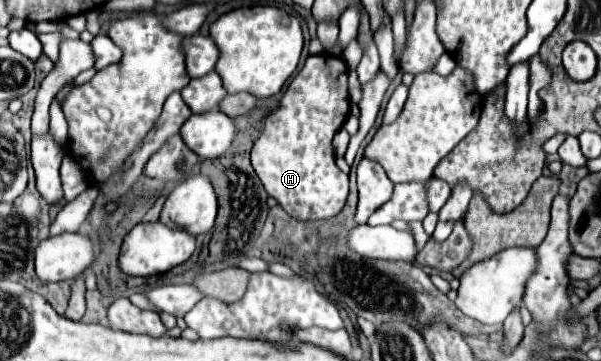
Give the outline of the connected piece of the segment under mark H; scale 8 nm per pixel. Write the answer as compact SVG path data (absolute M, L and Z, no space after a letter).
M326 53L310 55L304 63L304 69L288 85L276 111L268 113L268 117L264 119L262 133L254 141L252 167L254 167L256 175L260 177L268 195L274 197L282 205L282 209L286 213L290 213L294 219L300 219L300 221L330 219L330 217L338 215L346 203L348 175L336 167L334 153L332 153L332 137L342 127L342 123L346 121L346 117L350 113L346 73L348 73L348 65L342 57L326 55Z

